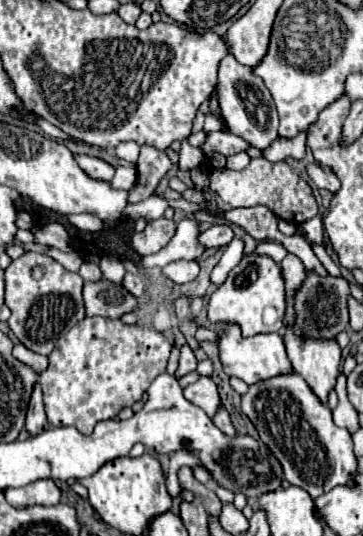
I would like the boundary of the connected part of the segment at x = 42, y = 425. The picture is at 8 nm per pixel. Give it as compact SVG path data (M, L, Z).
M36 384L34 386L34 394L30 398L30 406L28 406L28 414L26 414L26 426L24 430L30 434L30 436L38 436L40 432L48 430L50 424L46 420L46 412L44 412L44 404L42 404L42 390L40 386Z

